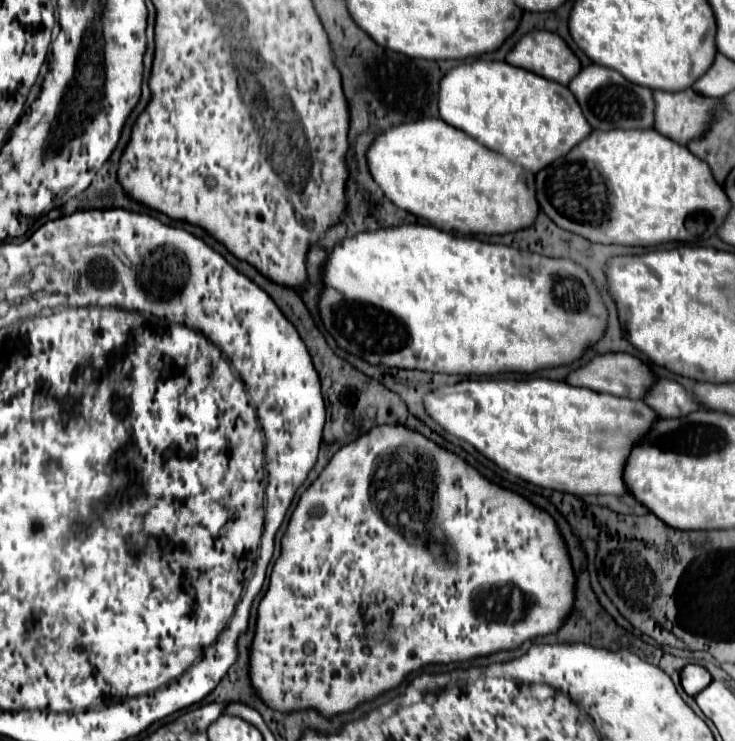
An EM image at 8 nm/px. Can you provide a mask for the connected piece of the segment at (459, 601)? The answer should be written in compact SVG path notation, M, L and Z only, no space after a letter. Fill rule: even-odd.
M400 425L374 427L370 433L358 437L356 441L336 451L336 455L330 459L322 475L312 483L312 487L306 493L302 493L290 517L288 529L282 537L282 553L278 561L274 563L268 591L262 597L258 607L256 635L254 635L252 657L250 657L252 685L256 685L258 695L262 695L262 699L268 705L272 705L274 709L282 713L294 711L300 707L318 709L326 717L332 717L336 713L346 713L354 709L358 703L374 699L382 691L397 688L406 679L406 675L419 671L424 665L430 665L430 663L448 665L448 663L468 661L472 657L490 655L502 649L514 649L522 641L534 639L538 635L554 633L560 627L562 619L572 609L574 575L570 569L572 567L570 567L566 547L556 529L556 523L552 521L548 513L536 509L528 499L520 497L518 493L512 493L508 489L502 489L490 483L474 467L464 463L460 457L446 453L444 449L440 449L430 439L422 437L420 433L414 433ZM388 531L396 533L394 545L392 541L388 541L386 545ZM385 620L390 620L390 625L386 625ZM352 643L364 643L364 645L362 649L358 649L358 647L352 647Z

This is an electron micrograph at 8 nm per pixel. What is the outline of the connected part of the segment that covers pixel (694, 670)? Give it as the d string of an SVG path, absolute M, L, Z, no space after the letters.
M696 663L686 665L686 667L682 669L680 679L682 679L684 691L686 691L688 695L692 695L692 697L698 695L698 693L700 693L704 687L708 687L708 683L712 681L708 669L702 667L702 665L696 665Z

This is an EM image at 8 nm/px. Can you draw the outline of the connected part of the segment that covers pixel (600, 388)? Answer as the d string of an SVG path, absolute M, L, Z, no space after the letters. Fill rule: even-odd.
M628 353L596 355L586 365L580 365L566 377L568 385L586 387L586 389L592 389L598 393L610 393L610 395L628 397L628 399L642 399L642 395L646 393L644 389L648 389L652 385L652 379L654 379L654 375L650 373L650 369L638 357L632 357Z

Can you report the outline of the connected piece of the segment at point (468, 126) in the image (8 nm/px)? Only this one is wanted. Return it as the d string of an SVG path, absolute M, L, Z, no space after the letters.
M474 59L474 61L464 61L448 69L444 79L440 79L438 113L440 113L440 119L450 123L452 127L466 131L470 137L478 139L484 147L504 155L512 163L532 173L540 171L544 165L552 163L554 159L566 155L576 143L580 143L588 135L588 131L592 131L592 127L584 119L582 109L578 107L568 87L554 83L550 79L544 79L532 71L512 67L504 61Z

